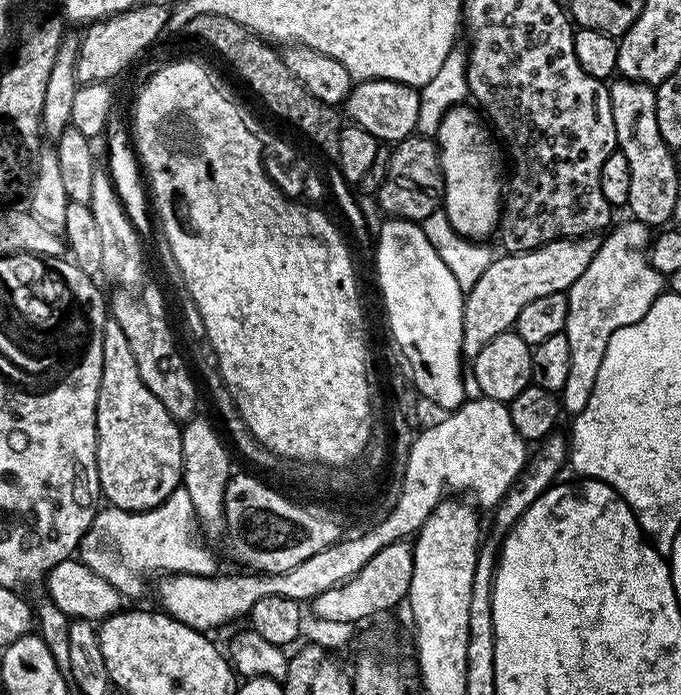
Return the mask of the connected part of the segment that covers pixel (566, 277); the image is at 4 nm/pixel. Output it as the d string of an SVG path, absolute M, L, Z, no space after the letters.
M593 234L591 236L577 236L575 238L565 238L563 240L551 240L542 246L538 246L529 252L510 252L500 254L493 259L490 266L486 266L486 274L474 282L472 288L467 289L464 297L464 333L462 334L462 352L465 357L474 358L490 338L498 338L498 334L509 331L515 325L518 314L521 314L530 302L536 298L543 298L555 292L567 293L568 287L578 278L582 278L582 273L586 266L598 254L598 246L601 237Z

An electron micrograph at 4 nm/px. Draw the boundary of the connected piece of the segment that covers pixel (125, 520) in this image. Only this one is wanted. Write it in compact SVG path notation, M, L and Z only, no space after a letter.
M181 486L175 488L170 498L145 512L101 507L92 519L91 528L80 540L78 558L90 566L98 578L106 578L110 586L119 590L121 597L140 596L147 576L174 572L195 576L217 575L216 560L208 549L200 545L196 528L198 519L194 502L190 502L190 493Z

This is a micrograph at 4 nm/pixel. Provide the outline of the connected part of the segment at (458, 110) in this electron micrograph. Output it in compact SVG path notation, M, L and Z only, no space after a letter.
M456 105L443 116L436 135L436 148L440 152L440 169L444 172L442 210L458 234L480 242L491 232L493 235L500 223L502 176L500 180L493 133L482 124L479 113L469 106Z

